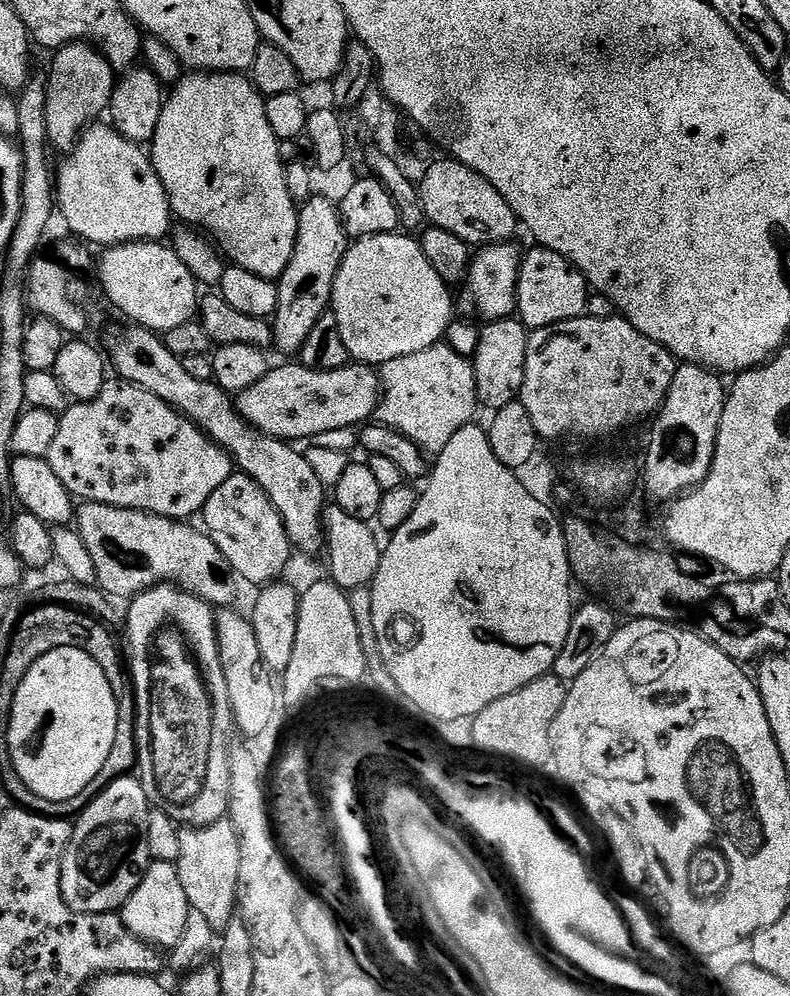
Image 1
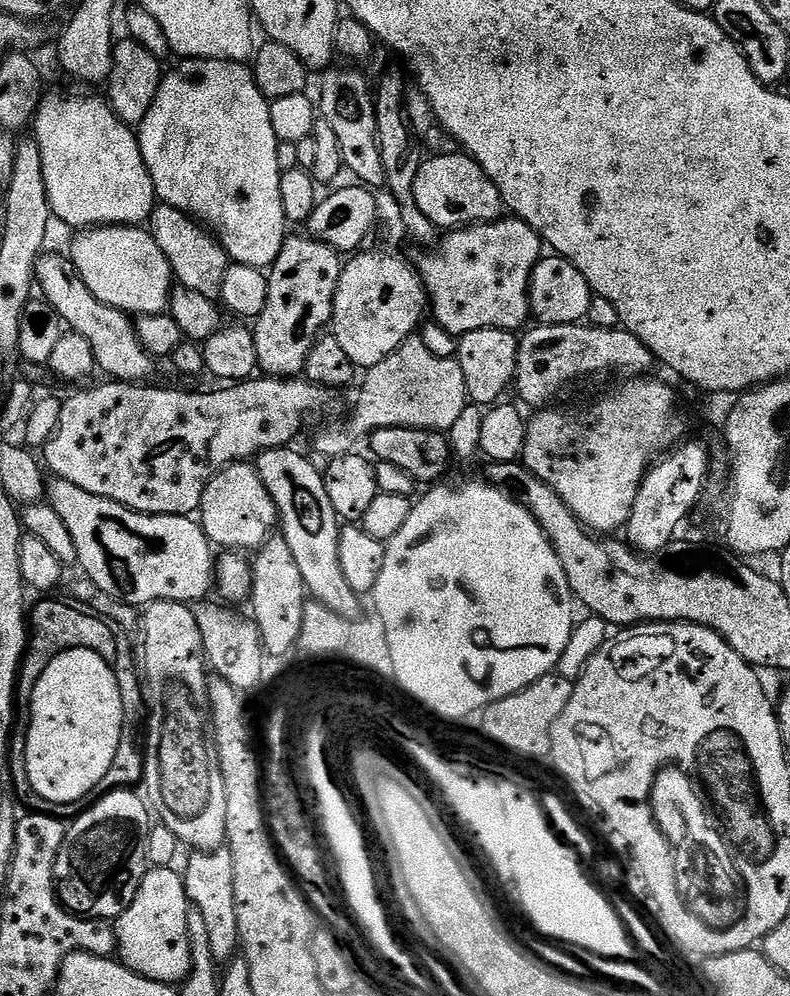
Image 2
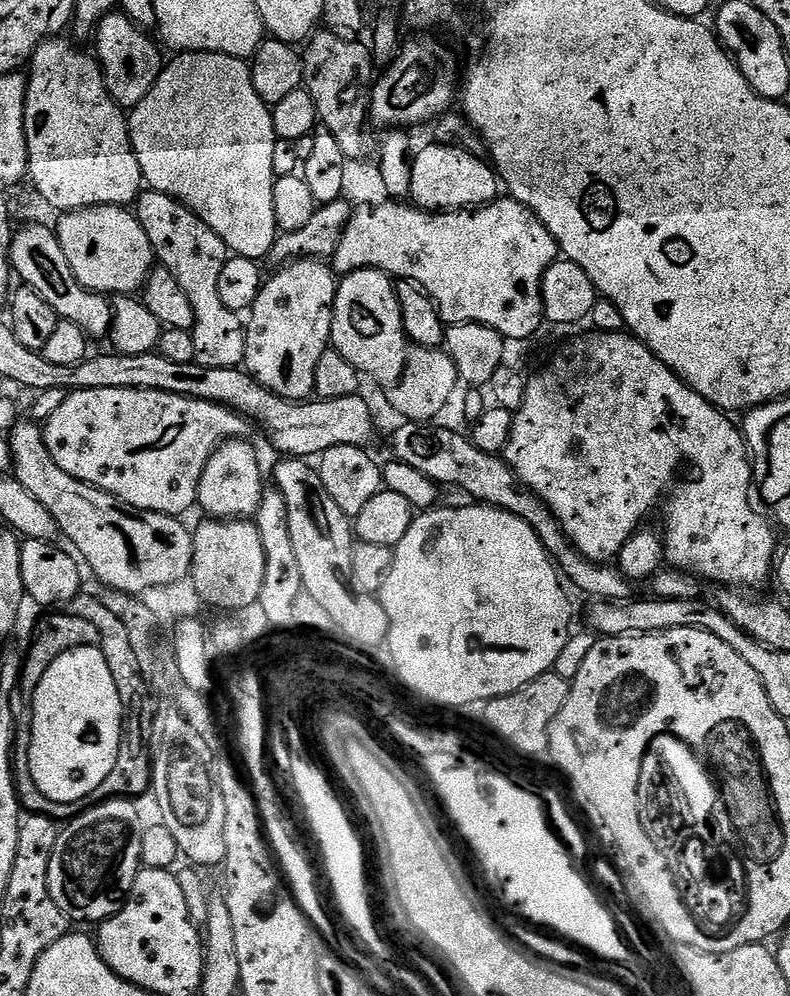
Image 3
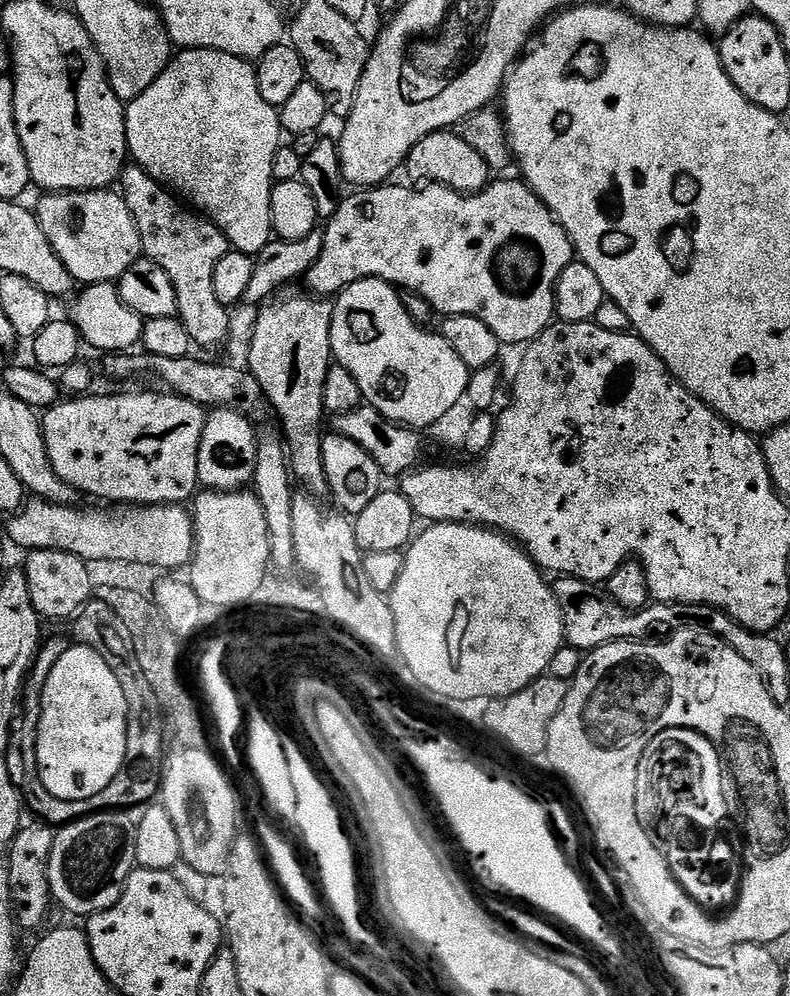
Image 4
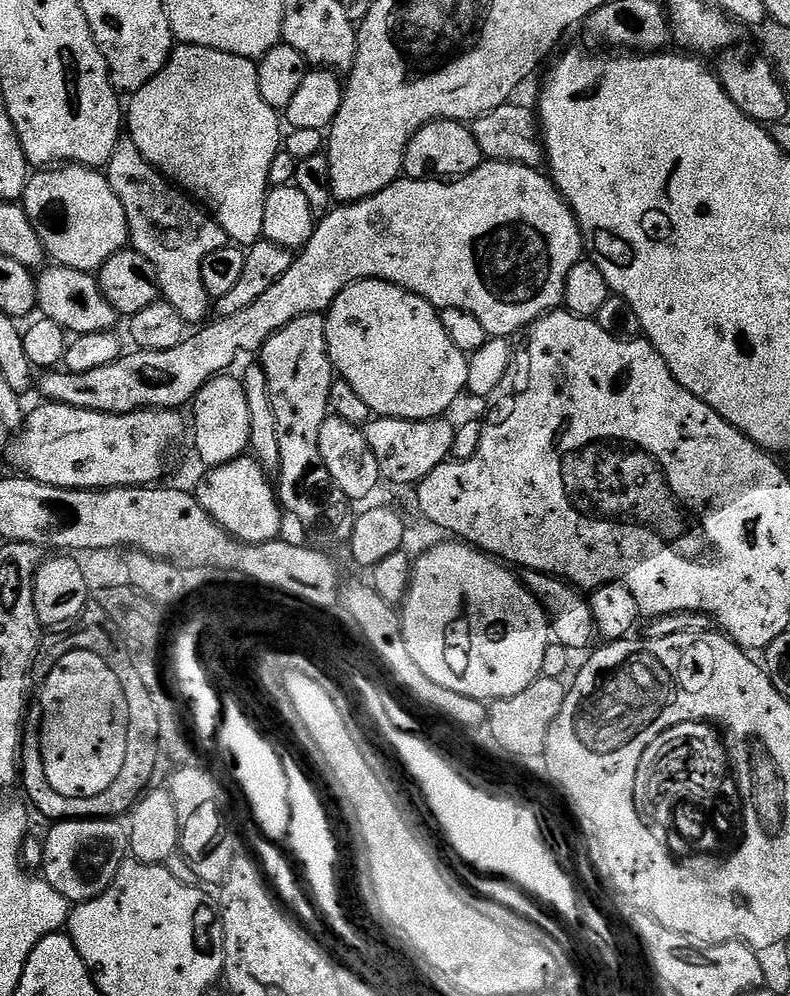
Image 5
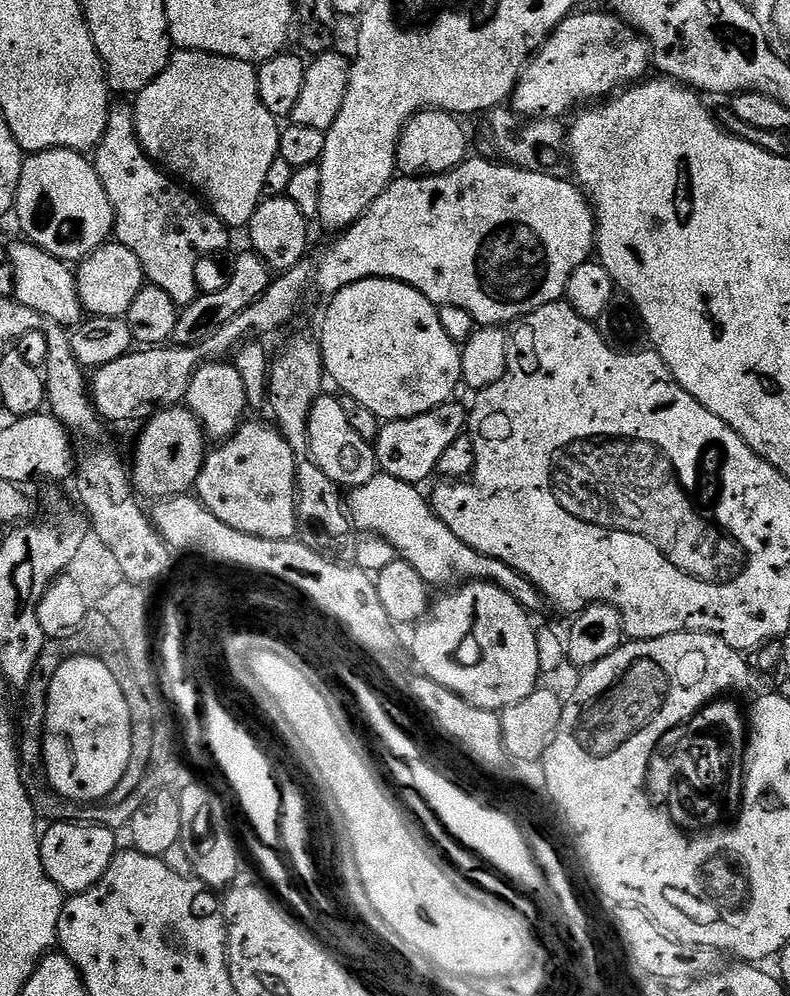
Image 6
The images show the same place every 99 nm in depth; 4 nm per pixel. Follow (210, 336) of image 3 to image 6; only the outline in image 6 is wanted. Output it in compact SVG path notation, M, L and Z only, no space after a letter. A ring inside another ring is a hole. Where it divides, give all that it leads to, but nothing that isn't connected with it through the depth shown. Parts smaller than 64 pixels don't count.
M113 107L109 111L106 132L100 145L94 150L94 163L98 178L102 178L106 198L110 198L110 206L116 215L115 243L126 246L126 250L131 250L136 255L138 262L142 262L145 281L158 286L158 290L166 290L166 294L174 298L177 306L194 302L200 292L194 270L203 256L225 251L223 248L227 246L230 235L228 225L212 213L199 195L177 183L167 171L161 170L156 161L144 153L144 147L136 136L136 117L131 107Z

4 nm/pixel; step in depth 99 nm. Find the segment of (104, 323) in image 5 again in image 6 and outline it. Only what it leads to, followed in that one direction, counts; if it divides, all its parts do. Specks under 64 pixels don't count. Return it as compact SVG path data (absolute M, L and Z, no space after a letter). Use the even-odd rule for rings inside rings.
M20 238L16 245L13 243L8 253L10 266L14 270L14 298L19 304L30 306L30 310L50 318L55 324L75 326L81 323L85 311L78 298L76 273L65 261L51 256L49 252L24 238Z

